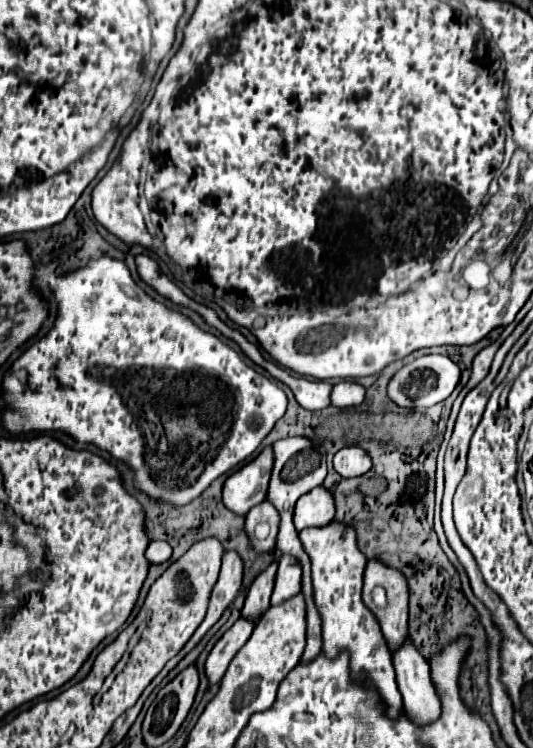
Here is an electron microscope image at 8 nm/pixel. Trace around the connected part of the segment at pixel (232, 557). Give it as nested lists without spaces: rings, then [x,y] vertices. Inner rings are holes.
[[[226,551],[224,557],[222,557],[222,571],[220,571],[218,583],[212,589],[206,619],[200,623],[200,625],[206,625],[206,631],[222,617],[226,607],[238,595],[240,585],[242,585],[242,571],[244,571],[242,557],[236,551]]]

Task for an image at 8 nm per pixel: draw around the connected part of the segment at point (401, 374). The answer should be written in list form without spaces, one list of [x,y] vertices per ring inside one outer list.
[[[426,355],[402,367],[388,383],[388,397],[400,407],[432,407],[452,395],[460,381],[460,367],[448,355]]]

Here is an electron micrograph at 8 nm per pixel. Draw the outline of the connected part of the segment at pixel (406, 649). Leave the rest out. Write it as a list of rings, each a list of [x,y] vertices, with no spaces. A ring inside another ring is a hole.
[[[410,637],[394,651],[396,683],[404,699],[404,709],[418,725],[432,723],[440,717],[440,699],[430,681],[430,665],[422,659],[420,651],[414,649]]]

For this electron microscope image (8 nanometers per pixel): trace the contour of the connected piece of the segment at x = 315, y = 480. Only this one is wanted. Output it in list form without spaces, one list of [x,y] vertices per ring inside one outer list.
[[[288,437],[288,439],[276,441],[274,455],[276,455],[276,461],[274,461],[274,471],[272,471],[272,479],[270,479],[268,499],[278,509],[282,523],[292,523],[292,513],[294,513],[294,505],[296,505],[298,497],[312,491],[314,487],[322,485],[322,481],[328,473],[326,457],[322,457],[318,447],[306,437]]]

